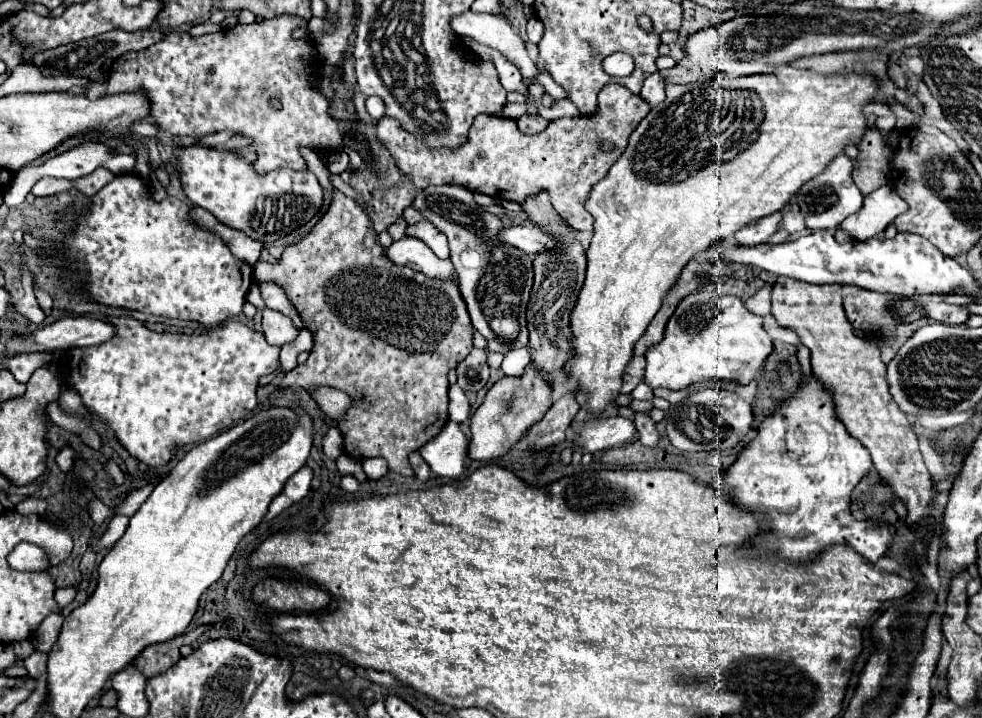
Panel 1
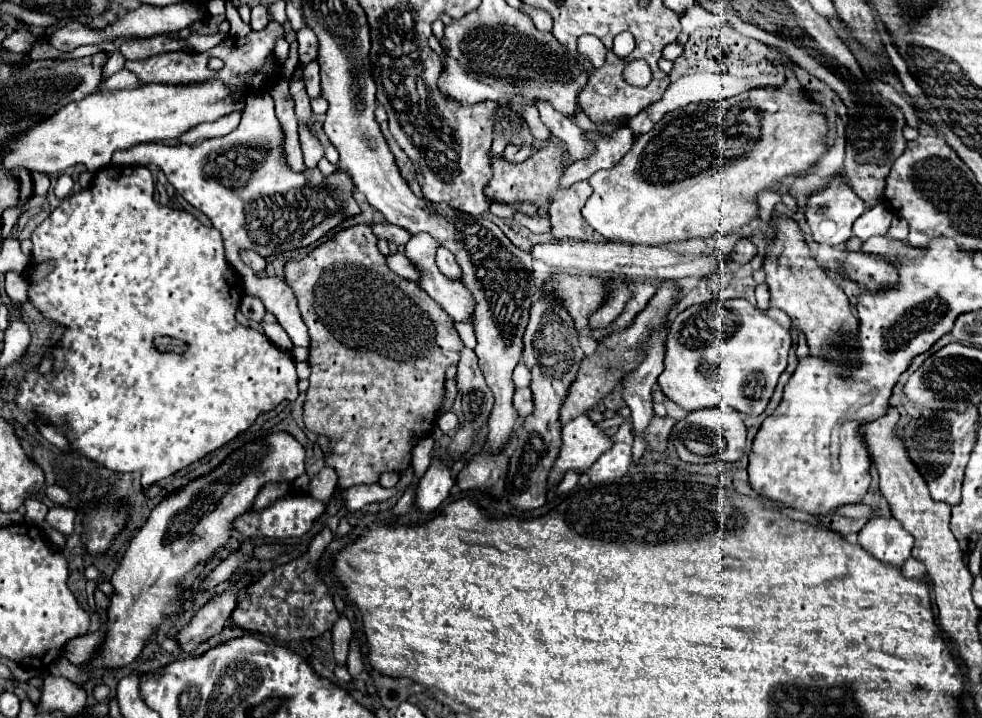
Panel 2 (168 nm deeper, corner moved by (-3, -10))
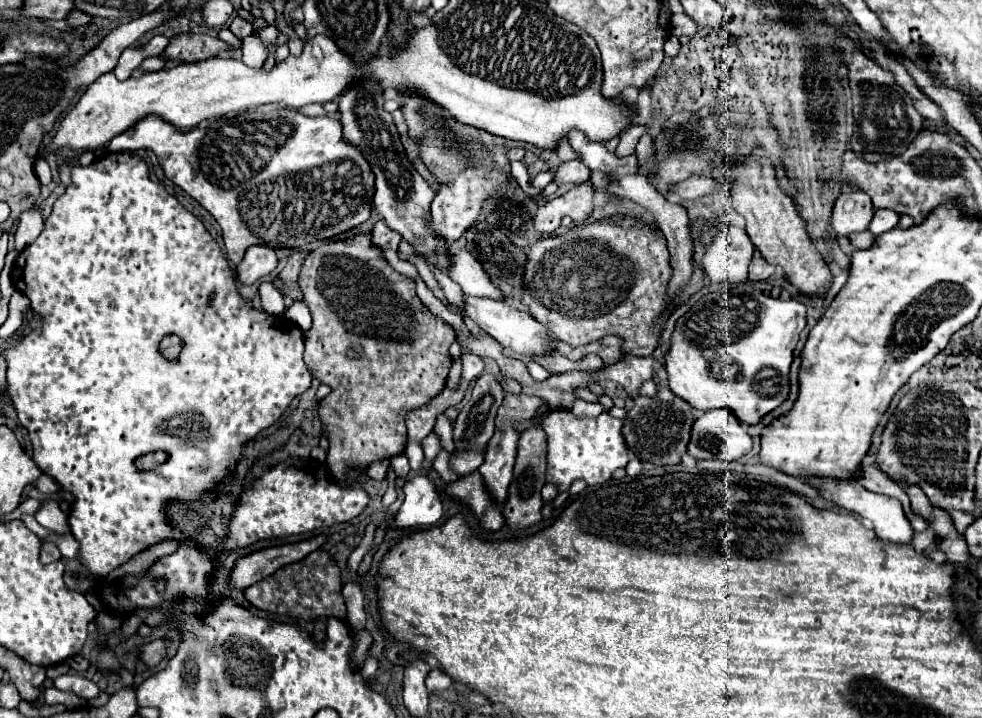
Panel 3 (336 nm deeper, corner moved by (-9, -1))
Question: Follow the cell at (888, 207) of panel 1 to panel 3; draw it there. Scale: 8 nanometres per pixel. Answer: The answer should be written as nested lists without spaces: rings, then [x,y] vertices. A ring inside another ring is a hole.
[[[874,210],[874,216],[868,224],[868,230],[874,234],[874,236],[880,236],[882,232],[888,232],[892,230],[896,224],[898,224],[898,214],[894,210]]]

